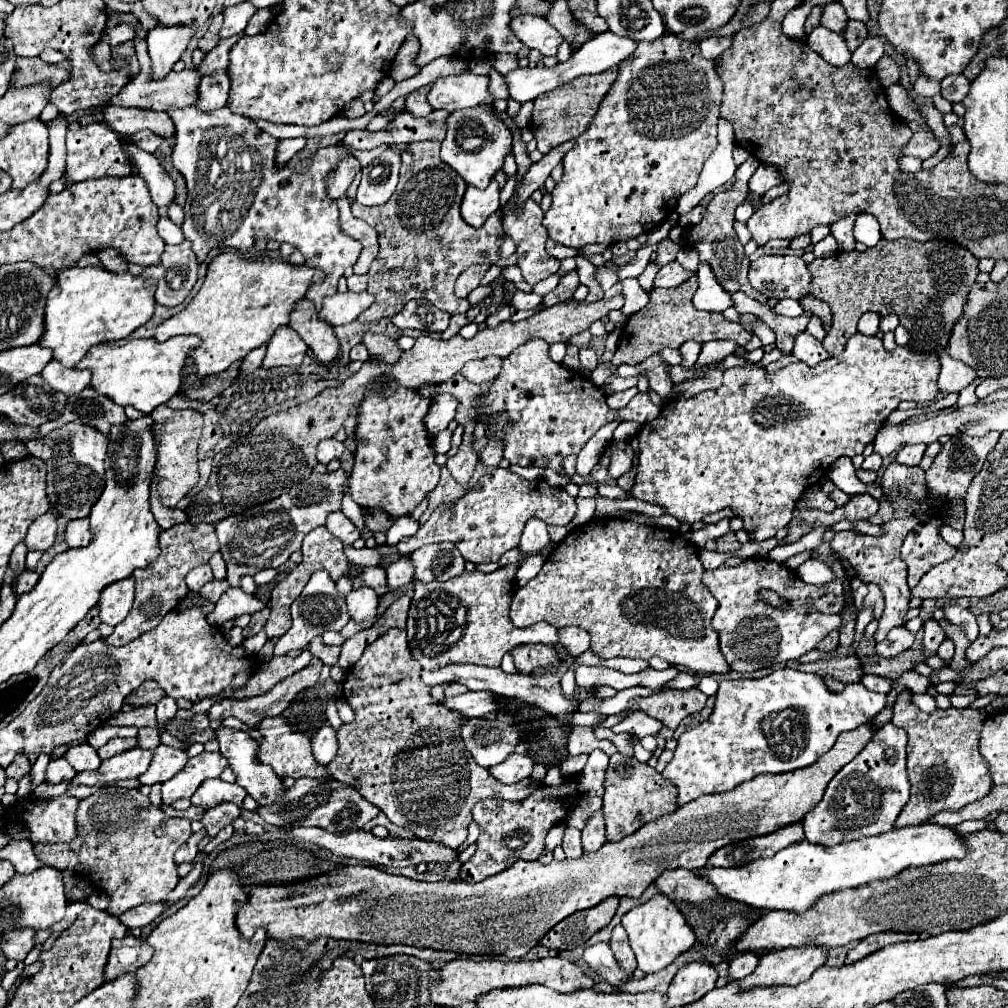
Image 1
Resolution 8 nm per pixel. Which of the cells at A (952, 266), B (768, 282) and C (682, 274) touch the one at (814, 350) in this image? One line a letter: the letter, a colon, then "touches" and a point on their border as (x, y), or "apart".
A: touches (825, 348)
B: apart
C: apart

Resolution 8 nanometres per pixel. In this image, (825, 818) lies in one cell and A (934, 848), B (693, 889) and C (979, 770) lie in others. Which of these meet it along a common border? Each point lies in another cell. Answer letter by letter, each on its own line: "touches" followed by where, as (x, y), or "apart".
A: touches (847, 840)
B: apart
C: touches (908, 799)

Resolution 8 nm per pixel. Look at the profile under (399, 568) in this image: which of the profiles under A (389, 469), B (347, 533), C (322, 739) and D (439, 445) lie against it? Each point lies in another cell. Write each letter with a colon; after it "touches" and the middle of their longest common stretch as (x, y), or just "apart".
A: apart
B: apart
C: apart
D: apart

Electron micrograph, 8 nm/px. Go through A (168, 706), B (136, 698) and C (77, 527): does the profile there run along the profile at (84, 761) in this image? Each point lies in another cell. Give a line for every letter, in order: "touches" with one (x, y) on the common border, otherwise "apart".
A: apart
B: apart
C: apart

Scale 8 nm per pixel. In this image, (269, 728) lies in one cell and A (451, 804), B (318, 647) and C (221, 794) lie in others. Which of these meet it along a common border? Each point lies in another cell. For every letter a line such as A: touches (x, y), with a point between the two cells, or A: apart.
A: touches (329, 771)
B: apart
C: apart

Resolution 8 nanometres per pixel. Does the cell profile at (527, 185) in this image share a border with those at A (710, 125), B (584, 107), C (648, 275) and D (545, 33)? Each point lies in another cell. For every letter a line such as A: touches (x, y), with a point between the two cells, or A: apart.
A: touches (570, 149)
B: touches (559, 144)
C: apart
D: apart

